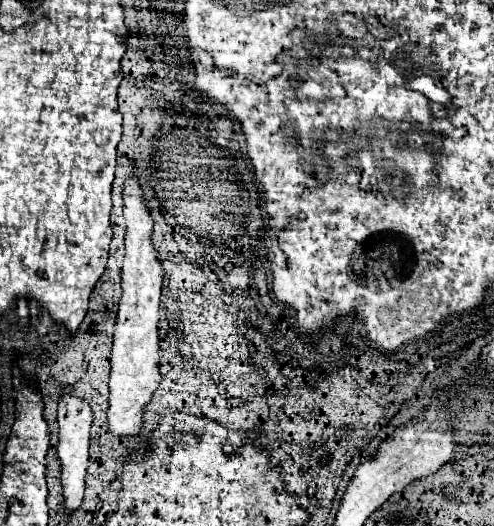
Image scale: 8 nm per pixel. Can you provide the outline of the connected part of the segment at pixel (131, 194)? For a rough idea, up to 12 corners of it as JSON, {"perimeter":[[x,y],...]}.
{"perimeter":[[134,178],[108,426],[136,434],[160,382],[164,270]]}

